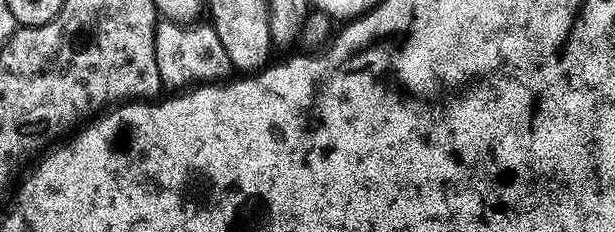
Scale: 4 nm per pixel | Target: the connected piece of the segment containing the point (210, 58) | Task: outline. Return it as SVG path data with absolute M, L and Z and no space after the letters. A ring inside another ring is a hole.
M159 21L154 39L156 40L156 68L160 68L163 87L190 88L195 84L214 84L231 77L232 67L228 60L228 52L224 44L220 44L220 36L216 36L213 25L202 25L177 26L174 22Z

